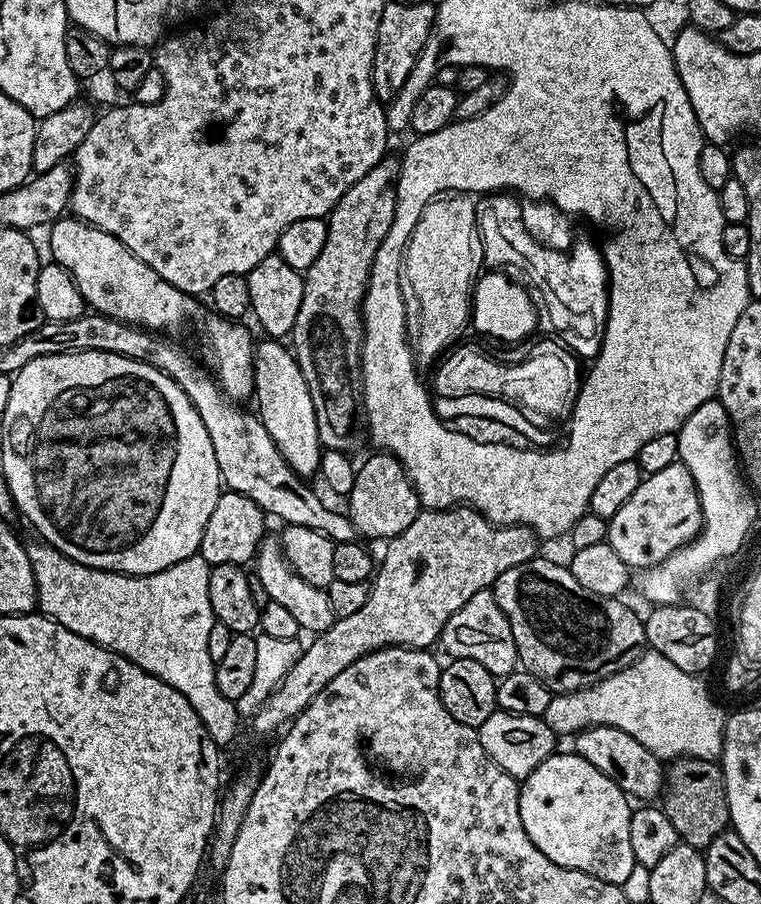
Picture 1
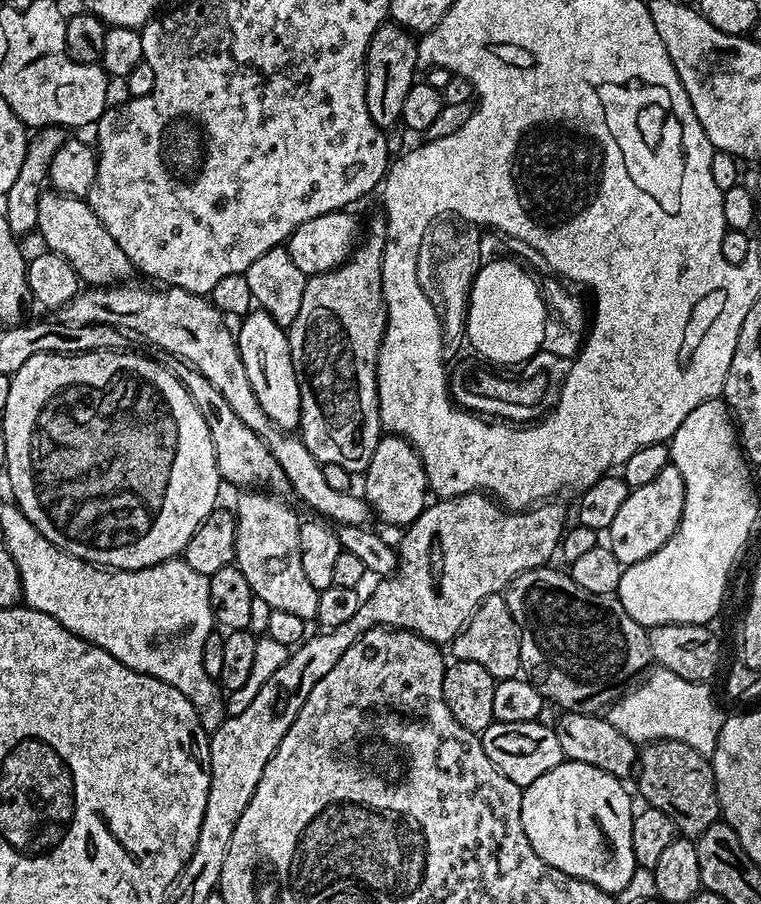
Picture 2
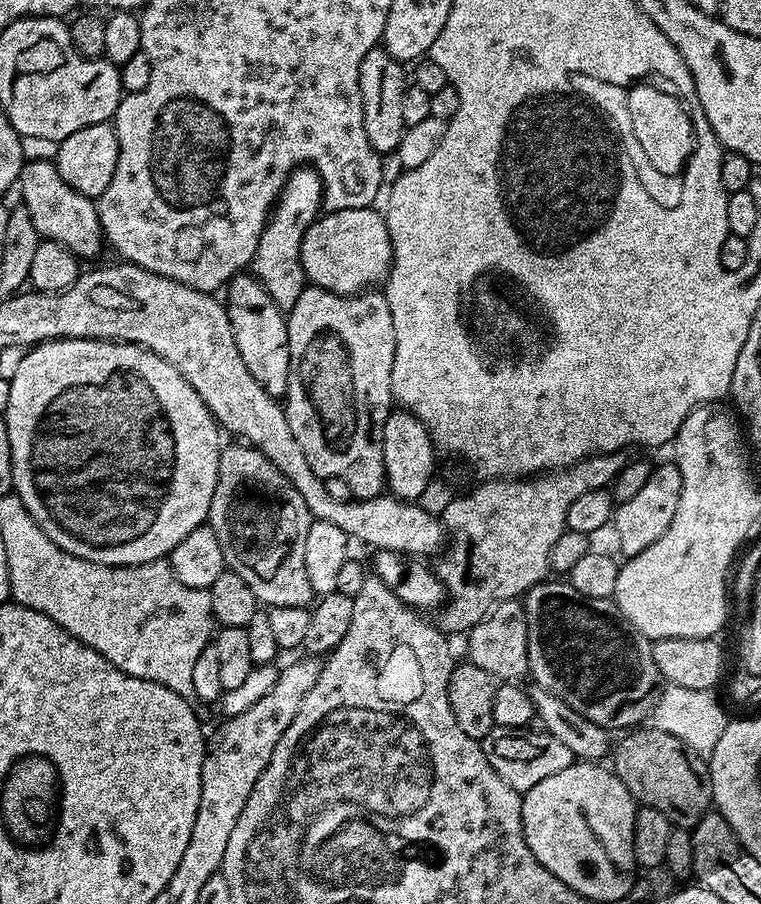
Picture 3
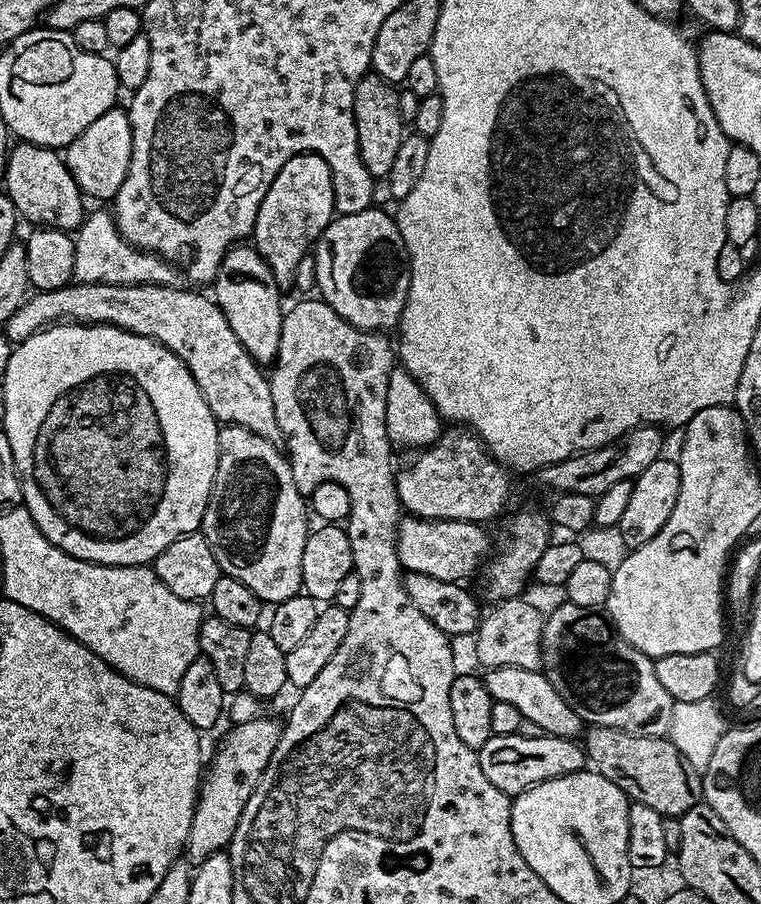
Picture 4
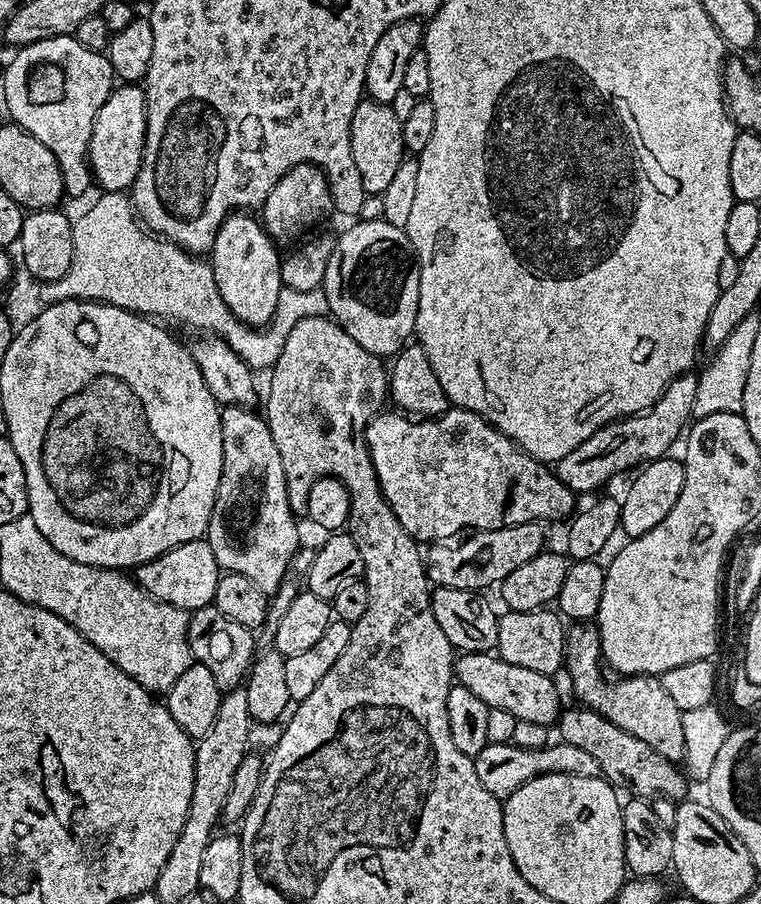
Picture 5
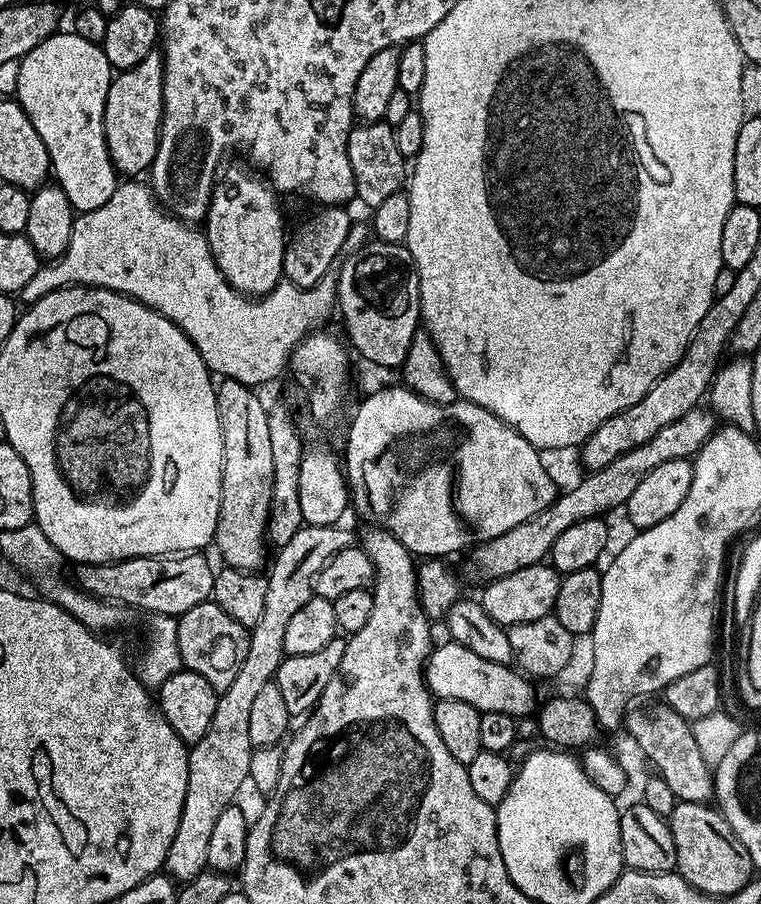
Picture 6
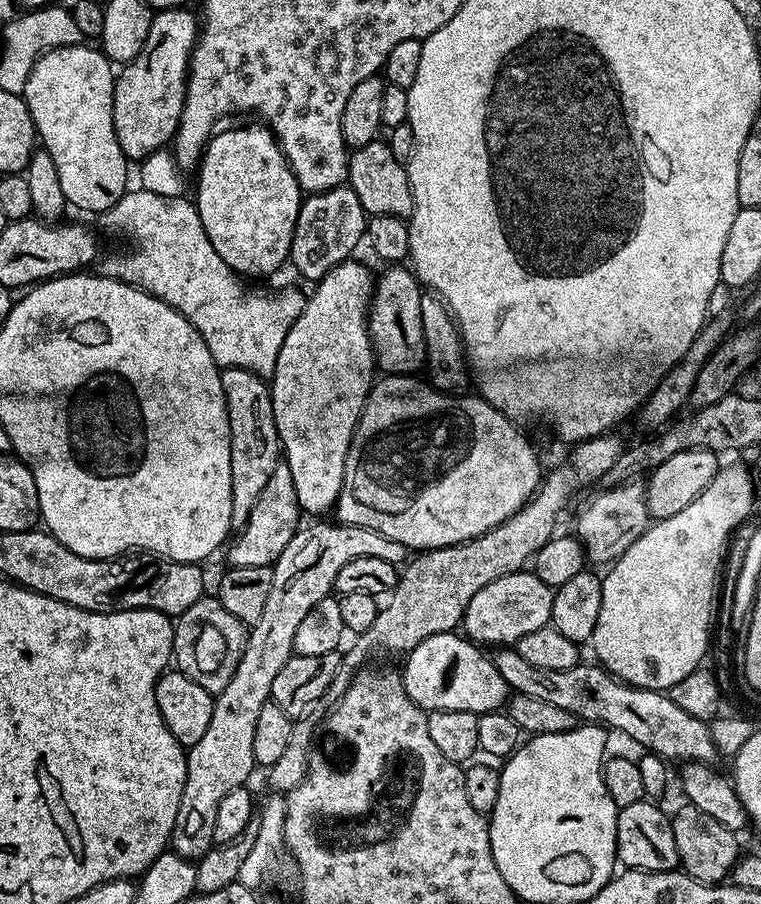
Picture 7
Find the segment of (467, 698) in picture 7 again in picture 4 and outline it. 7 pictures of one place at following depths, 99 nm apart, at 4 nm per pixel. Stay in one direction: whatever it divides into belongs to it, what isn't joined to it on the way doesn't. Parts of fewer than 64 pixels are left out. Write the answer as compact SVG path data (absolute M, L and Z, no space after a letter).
M502 666L485 671L482 679L493 700L517 707L518 714L522 714L524 721L536 727L533 729L567 740L576 740L585 731L584 721L578 718L578 714L574 714L574 710L570 710L570 706L566 706L562 694L554 690L552 683L544 677L543 671L518 670L518 666Z

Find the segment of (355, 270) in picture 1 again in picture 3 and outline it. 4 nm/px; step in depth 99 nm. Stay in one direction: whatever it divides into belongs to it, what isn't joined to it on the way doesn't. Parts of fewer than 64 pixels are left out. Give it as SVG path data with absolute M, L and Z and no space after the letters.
M306 286L302 290L298 302L286 313L288 321L288 345L290 346L290 374L288 375L288 391L282 397L282 407L286 414L286 422L290 422L290 431L302 446L302 454L306 454L306 462L310 462L310 470L318 474L321 480L326 478L342 478L346 486L350 486L353 497L357 500L370 500L385 491L384 459L382 458L382 426L389 412L393 411L392 387L390 374L394 370L394 318L390 314L390 306L386 302L383 291L365 290L354 296L339 296L325 288Z

